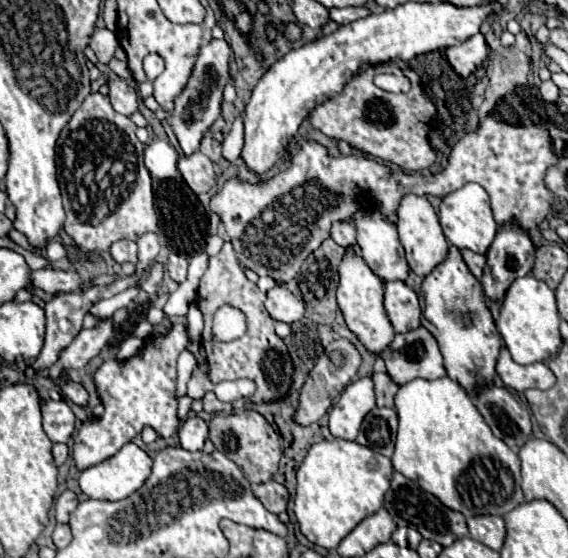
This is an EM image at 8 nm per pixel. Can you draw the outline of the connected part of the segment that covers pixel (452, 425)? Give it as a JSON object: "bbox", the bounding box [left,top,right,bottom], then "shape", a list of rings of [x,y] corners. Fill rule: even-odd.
{"bbox":[391,377,523,517],"shape":[[[449,377],[441,379],[413,379],[399,387],[395,395],[395,409],[399,415],[399,433],[395,439],[395,453],[391,457],[395,471],[403,473],[411,481],[419,483],[425,491],[433,493],[443,505],[463,513],[465,517],[475,515],[505,515],[515,505],[523,503],[519,457],[499,437],[493,435],[485,419],[473,405],[457,381]]]}

